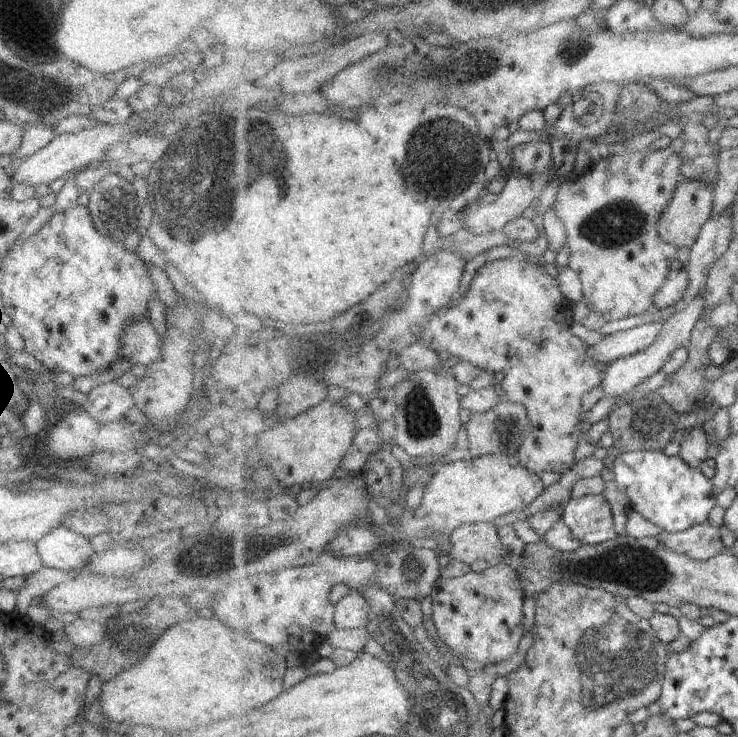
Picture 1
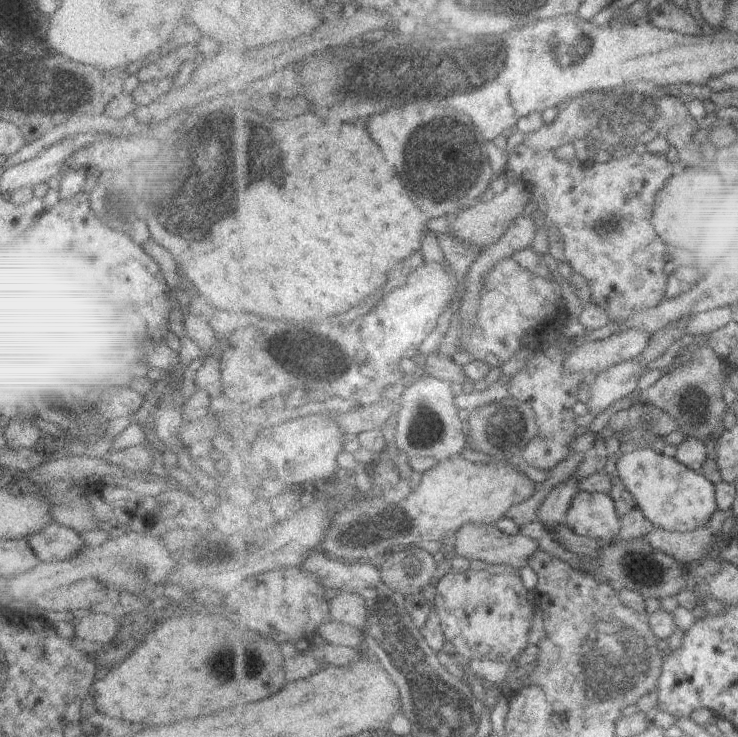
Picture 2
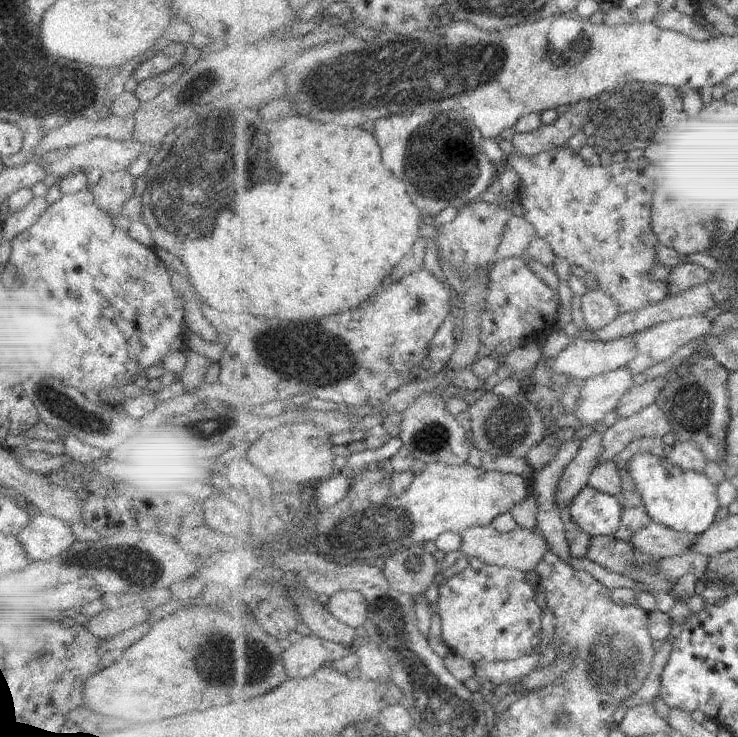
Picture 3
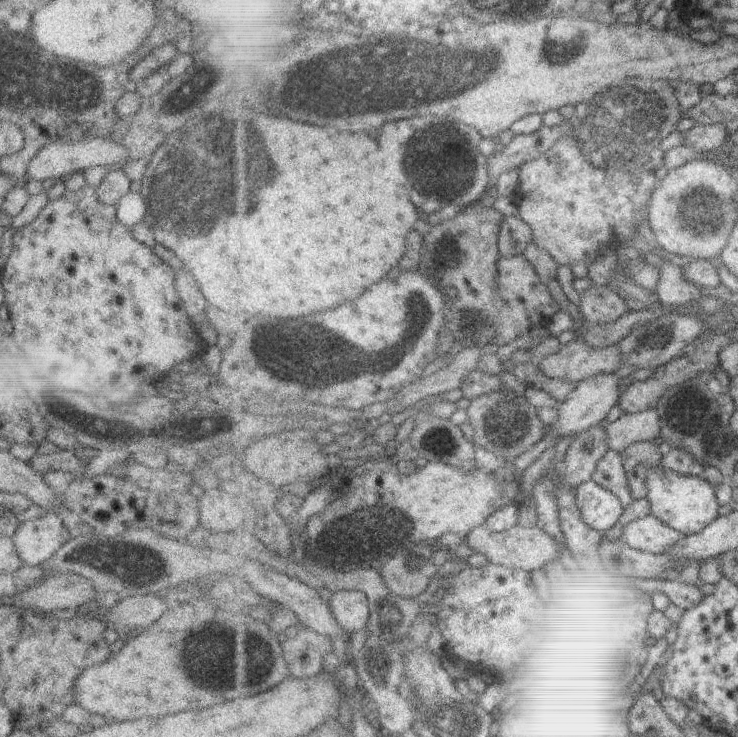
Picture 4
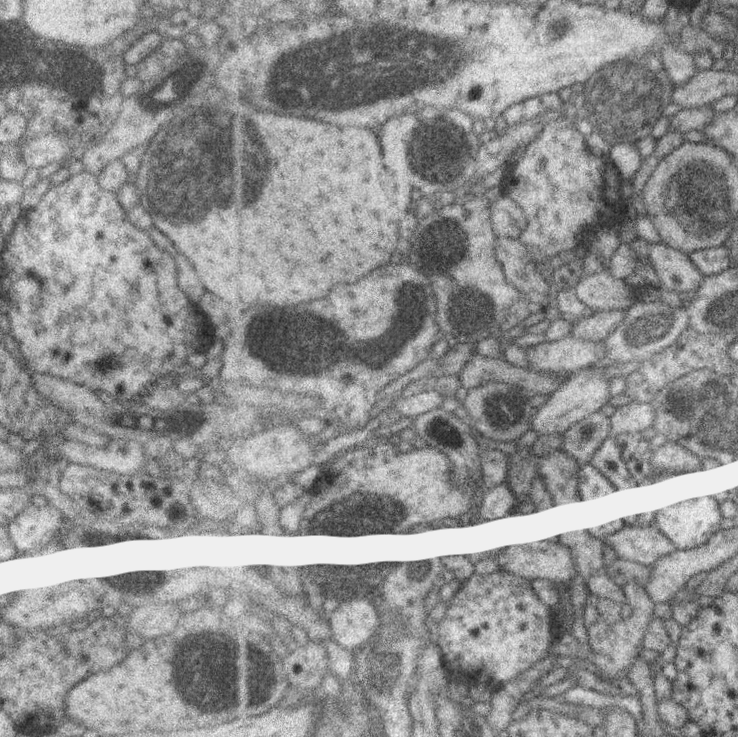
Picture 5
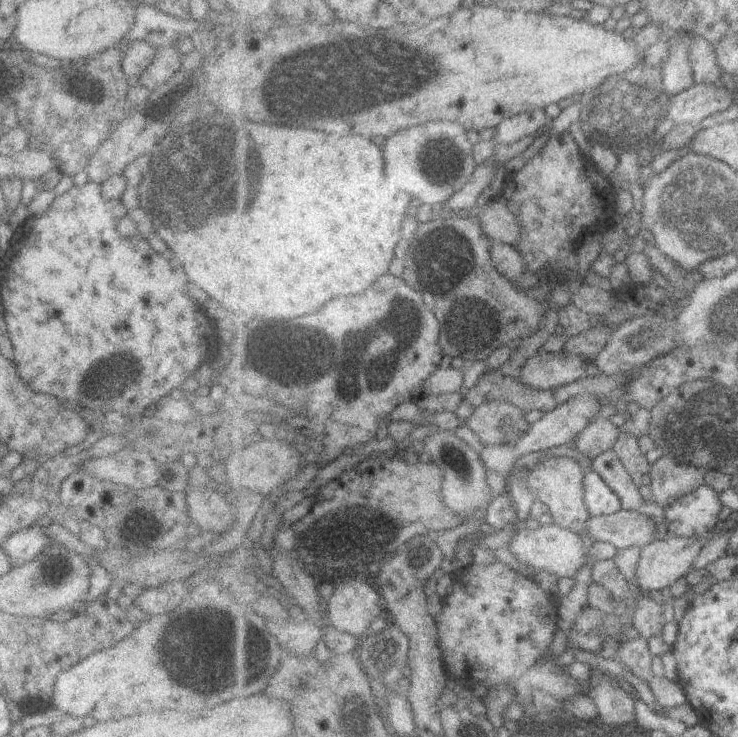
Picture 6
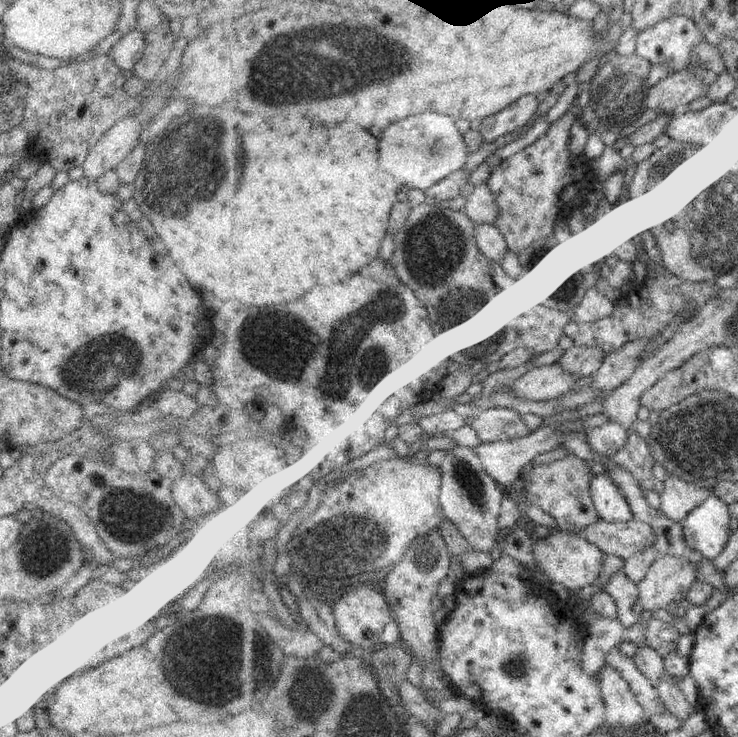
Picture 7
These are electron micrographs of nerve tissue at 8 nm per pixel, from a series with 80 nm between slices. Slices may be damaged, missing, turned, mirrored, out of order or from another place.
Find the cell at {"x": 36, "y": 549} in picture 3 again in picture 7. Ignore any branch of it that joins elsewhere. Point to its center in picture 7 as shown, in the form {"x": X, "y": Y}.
{"x": 1, "y": 533}

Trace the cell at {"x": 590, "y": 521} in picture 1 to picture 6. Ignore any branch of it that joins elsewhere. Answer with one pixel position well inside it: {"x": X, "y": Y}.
{"x": 600, "y": 499}

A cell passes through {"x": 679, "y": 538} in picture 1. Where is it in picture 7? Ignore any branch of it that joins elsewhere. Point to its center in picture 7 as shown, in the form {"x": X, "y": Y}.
{"x": 624, "y": 540}

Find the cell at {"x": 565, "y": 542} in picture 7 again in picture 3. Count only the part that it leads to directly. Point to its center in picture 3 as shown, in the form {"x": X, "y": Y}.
{"x": 525, "y": 550}

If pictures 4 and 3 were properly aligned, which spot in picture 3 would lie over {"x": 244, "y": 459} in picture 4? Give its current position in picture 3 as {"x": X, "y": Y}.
{"x": 244, "y": 459}

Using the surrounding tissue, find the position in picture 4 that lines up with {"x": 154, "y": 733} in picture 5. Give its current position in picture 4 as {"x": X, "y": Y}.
{"x": 151, "y": 716}

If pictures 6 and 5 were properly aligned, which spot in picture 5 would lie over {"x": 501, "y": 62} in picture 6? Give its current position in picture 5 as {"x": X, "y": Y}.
{"x": 499, "y": 49}

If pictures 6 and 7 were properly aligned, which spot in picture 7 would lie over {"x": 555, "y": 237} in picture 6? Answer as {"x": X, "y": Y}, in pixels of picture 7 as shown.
{"x": 547, "y": 226}

